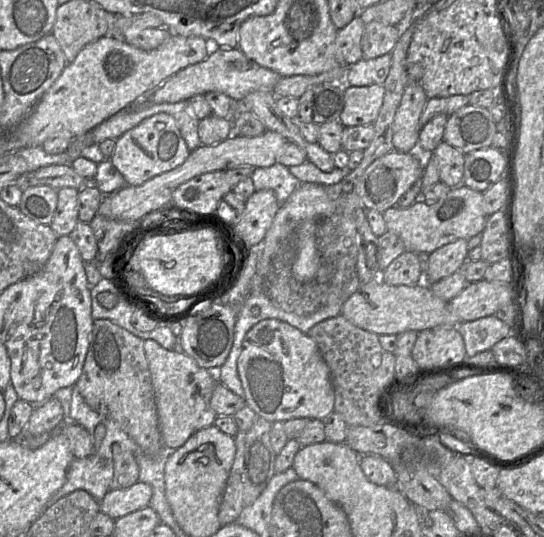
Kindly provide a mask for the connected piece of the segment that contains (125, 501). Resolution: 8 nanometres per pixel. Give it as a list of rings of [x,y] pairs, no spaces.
[[[139,481],[125,489],[109,489],[100,501],[100,512],[116,520],[147,507],[152,494],[152,487]]]

